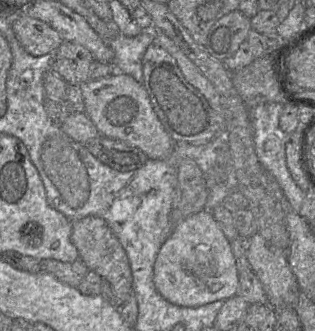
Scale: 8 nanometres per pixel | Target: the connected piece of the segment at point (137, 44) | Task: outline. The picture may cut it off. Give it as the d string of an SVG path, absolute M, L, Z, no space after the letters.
M152 26L133 37L119 33L111 40L106 40L114 52L112 63L117 70L143 84L143 56L146 49L154 42L156 35L157 30Z

